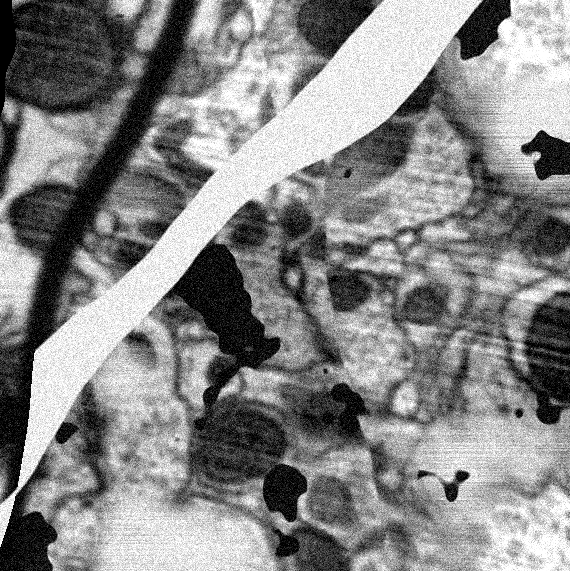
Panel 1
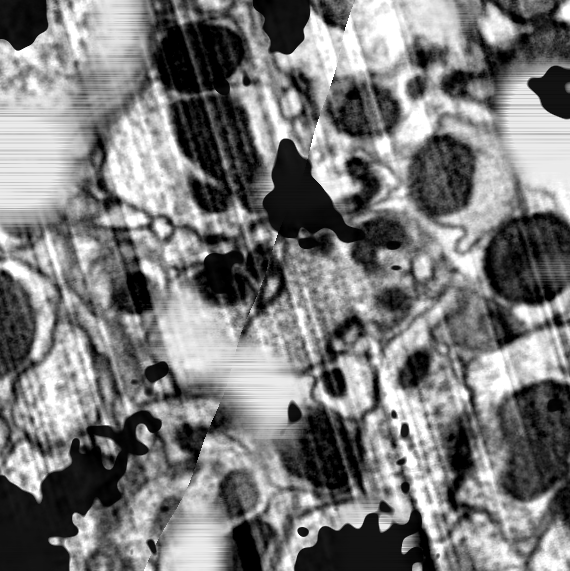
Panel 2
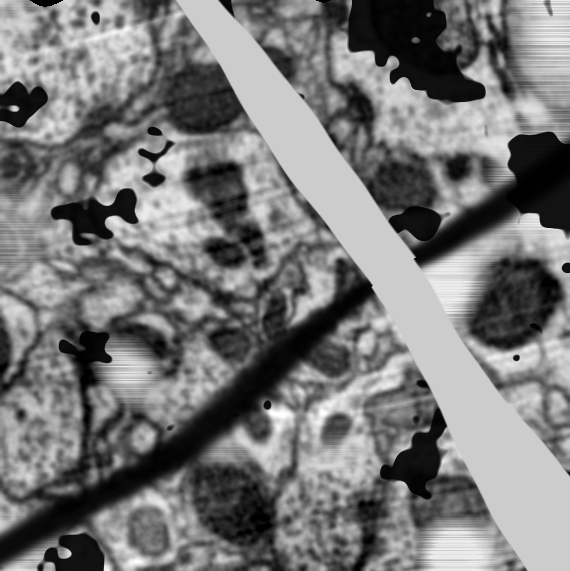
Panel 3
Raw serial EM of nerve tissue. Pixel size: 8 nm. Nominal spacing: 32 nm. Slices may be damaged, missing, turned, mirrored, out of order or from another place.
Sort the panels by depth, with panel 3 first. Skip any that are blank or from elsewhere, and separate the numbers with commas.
3, 1, 2

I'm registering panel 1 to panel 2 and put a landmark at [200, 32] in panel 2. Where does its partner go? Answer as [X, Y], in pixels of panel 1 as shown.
[339, 0]

